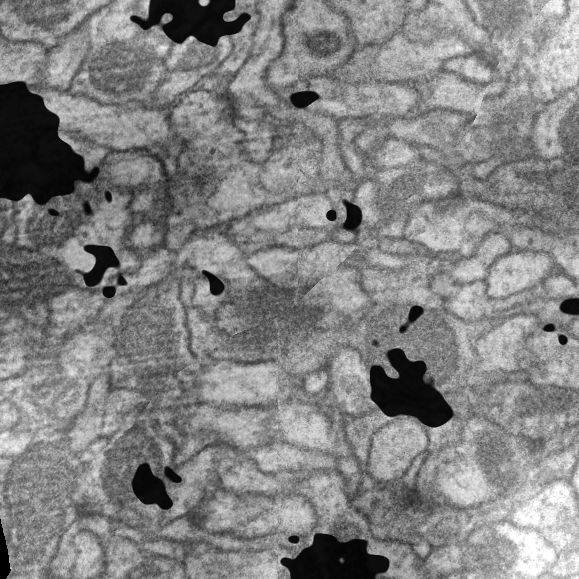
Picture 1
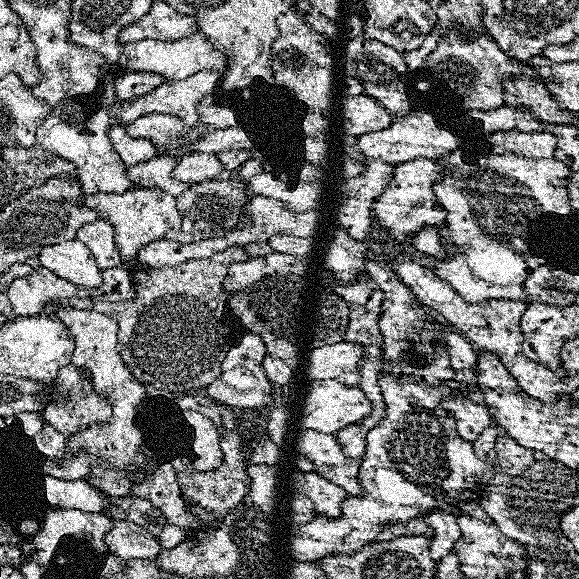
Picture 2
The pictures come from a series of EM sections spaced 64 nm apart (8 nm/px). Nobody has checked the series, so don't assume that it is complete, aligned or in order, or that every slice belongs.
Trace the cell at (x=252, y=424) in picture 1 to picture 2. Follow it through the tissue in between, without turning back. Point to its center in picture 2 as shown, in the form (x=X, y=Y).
(x=328, y=406)

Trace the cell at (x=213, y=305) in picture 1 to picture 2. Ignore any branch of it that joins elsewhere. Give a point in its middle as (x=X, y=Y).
(x=355, y=293)

